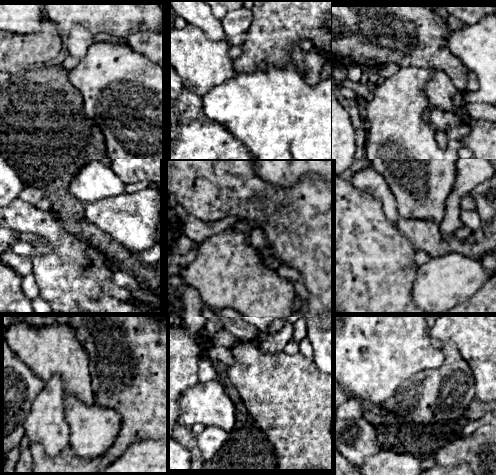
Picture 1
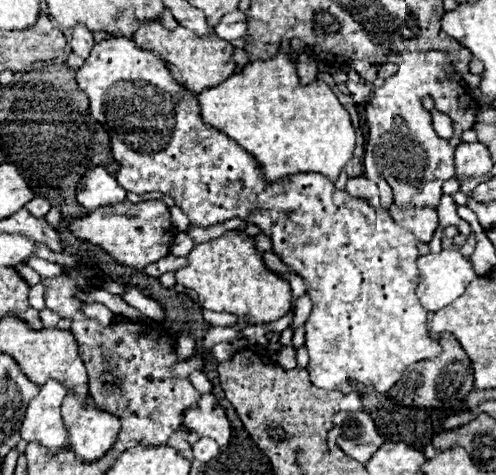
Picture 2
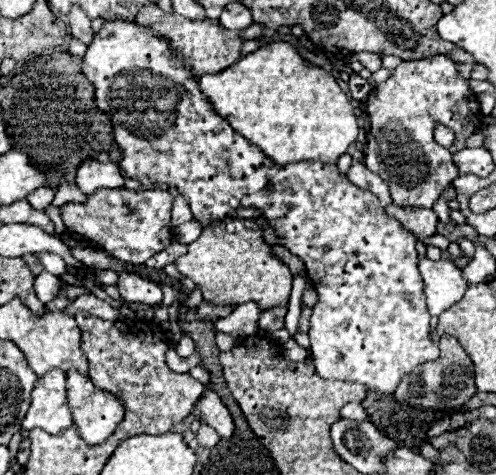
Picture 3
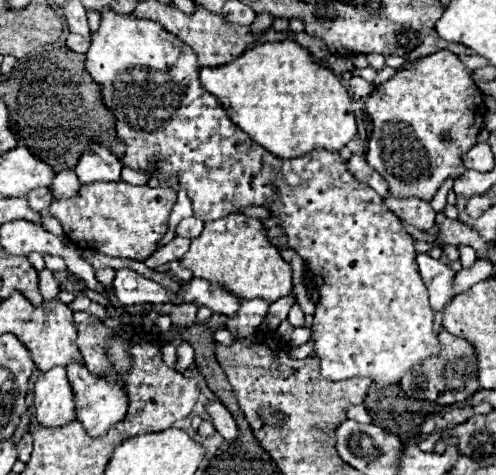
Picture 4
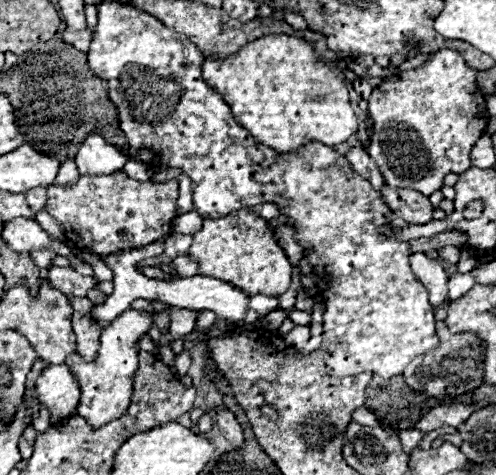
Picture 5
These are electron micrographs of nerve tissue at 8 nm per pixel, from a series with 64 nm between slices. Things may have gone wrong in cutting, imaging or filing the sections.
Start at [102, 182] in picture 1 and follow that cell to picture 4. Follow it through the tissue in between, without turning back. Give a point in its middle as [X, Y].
[97, 165]

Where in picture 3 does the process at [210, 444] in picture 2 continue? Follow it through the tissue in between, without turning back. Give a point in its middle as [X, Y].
[207, 436]

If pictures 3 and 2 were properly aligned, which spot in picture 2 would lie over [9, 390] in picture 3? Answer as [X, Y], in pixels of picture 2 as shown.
[8, 398]

